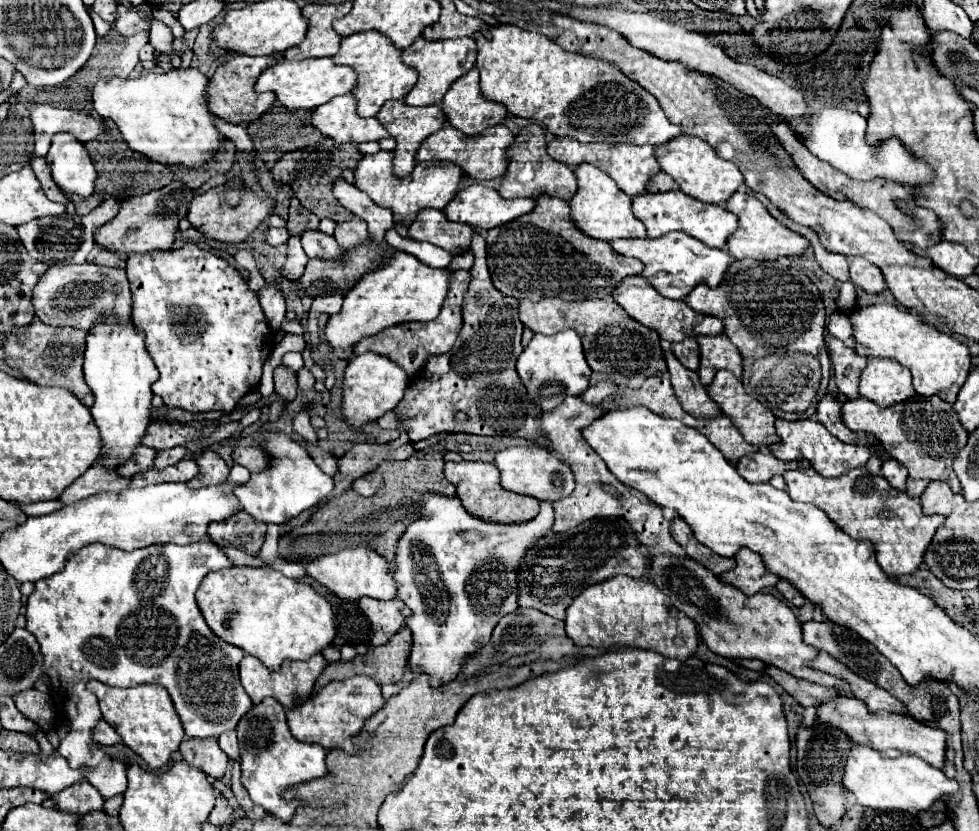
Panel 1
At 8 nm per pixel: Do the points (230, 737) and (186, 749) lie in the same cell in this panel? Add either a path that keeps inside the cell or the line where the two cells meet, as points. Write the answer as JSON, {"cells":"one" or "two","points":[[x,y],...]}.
{"cells":"two","points":[[218,739],[218,744],[220,745],[221,751],[225,752],[225,755],[228,755],[229,759]]}

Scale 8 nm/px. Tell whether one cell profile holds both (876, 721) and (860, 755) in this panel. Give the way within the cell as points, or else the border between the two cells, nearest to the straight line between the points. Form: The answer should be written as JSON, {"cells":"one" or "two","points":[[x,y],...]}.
{"cells":"two","points":[[853,743],[876,749],[883,757],[889,759],[899,758],[903,755],[914,755],[925,760],[934,768],[942,769]]}

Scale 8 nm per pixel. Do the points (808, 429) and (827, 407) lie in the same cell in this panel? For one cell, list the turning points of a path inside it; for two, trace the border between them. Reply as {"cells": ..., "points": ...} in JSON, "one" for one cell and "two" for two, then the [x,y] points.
{"cells":"two","points":[[814,416],[838,440],[848,444],[871,447]]}

